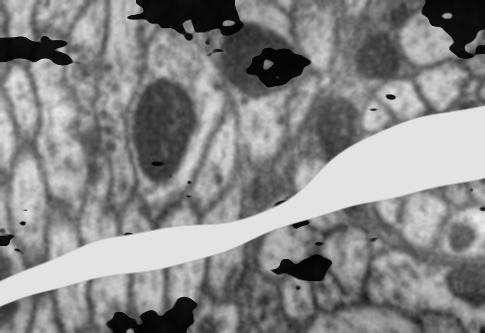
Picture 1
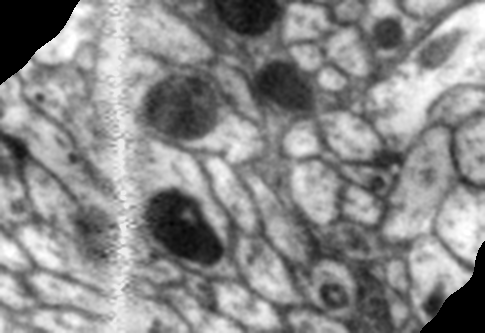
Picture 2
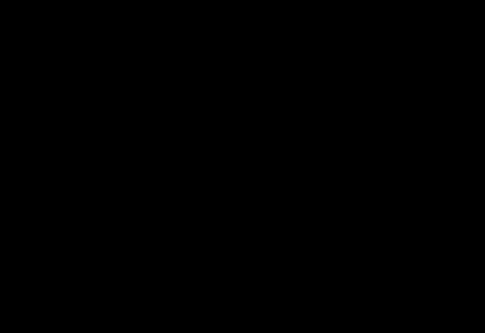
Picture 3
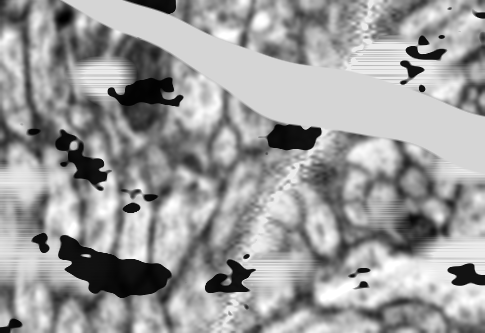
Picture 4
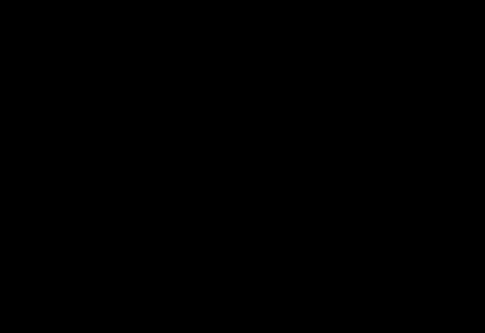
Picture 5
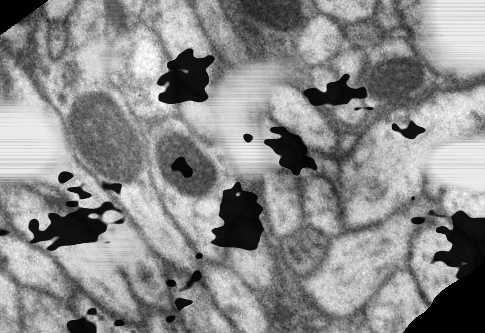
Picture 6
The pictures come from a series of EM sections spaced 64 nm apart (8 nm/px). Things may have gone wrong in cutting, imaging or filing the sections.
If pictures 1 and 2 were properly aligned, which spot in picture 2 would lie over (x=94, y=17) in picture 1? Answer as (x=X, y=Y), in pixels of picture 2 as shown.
(x=50, y=190)

